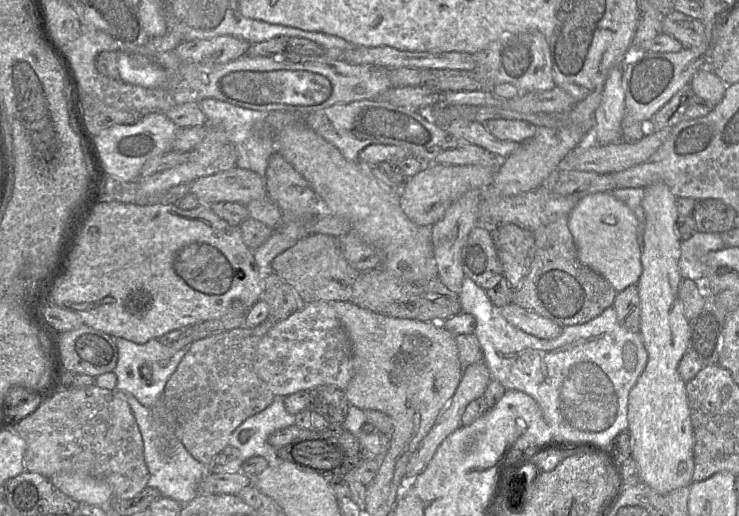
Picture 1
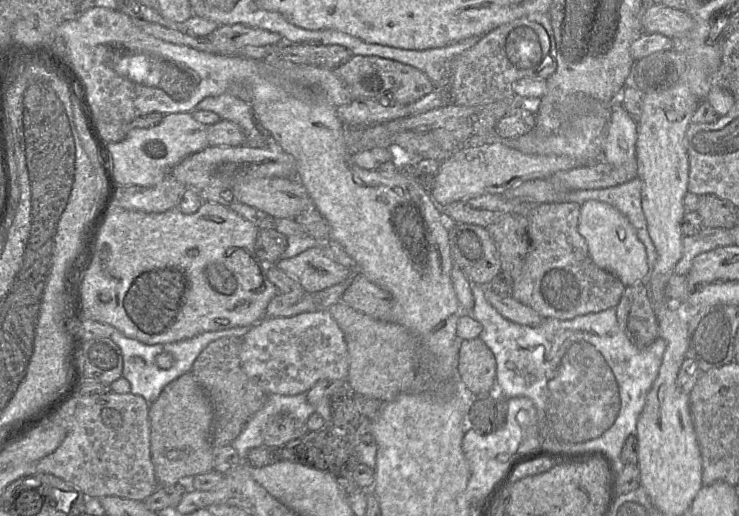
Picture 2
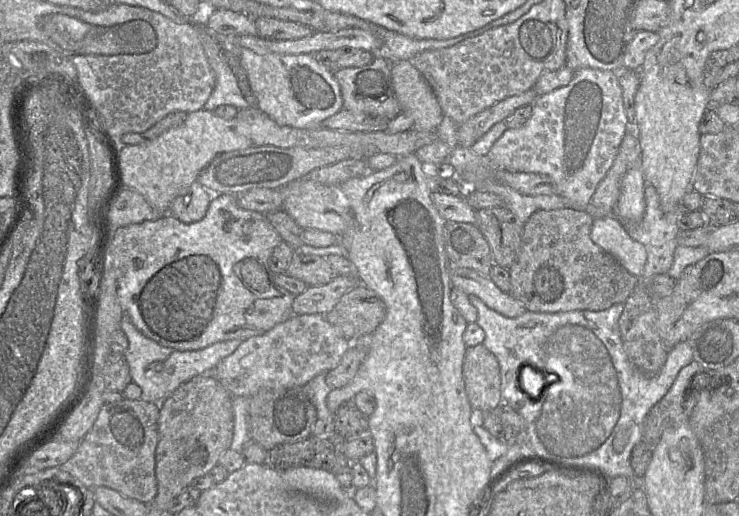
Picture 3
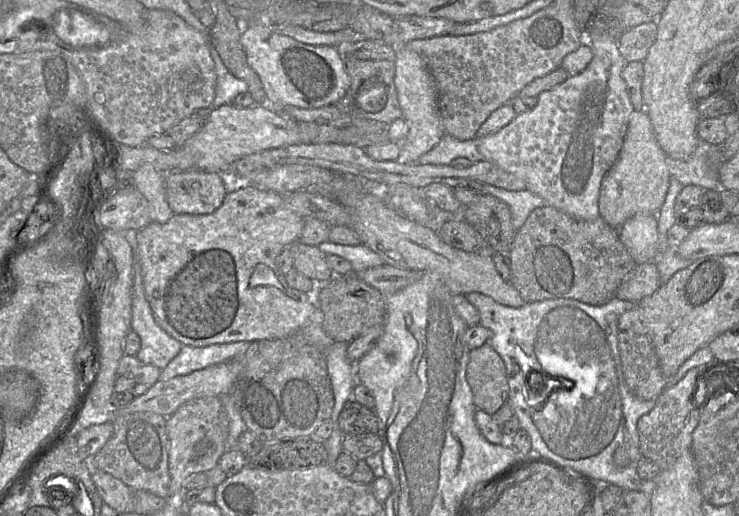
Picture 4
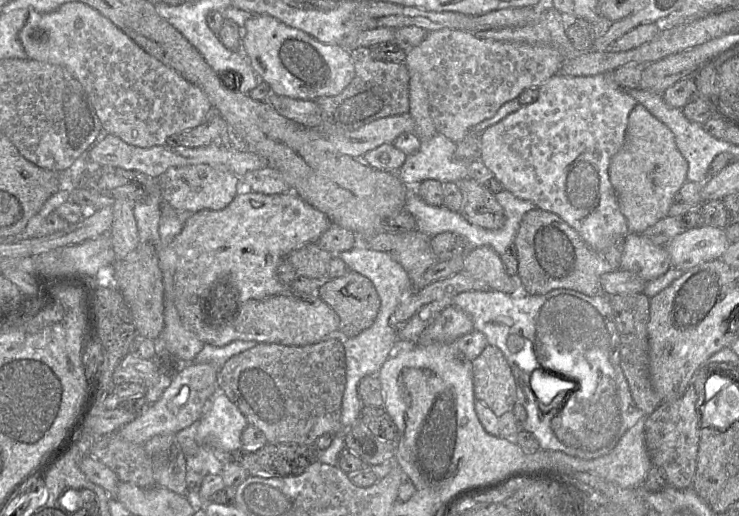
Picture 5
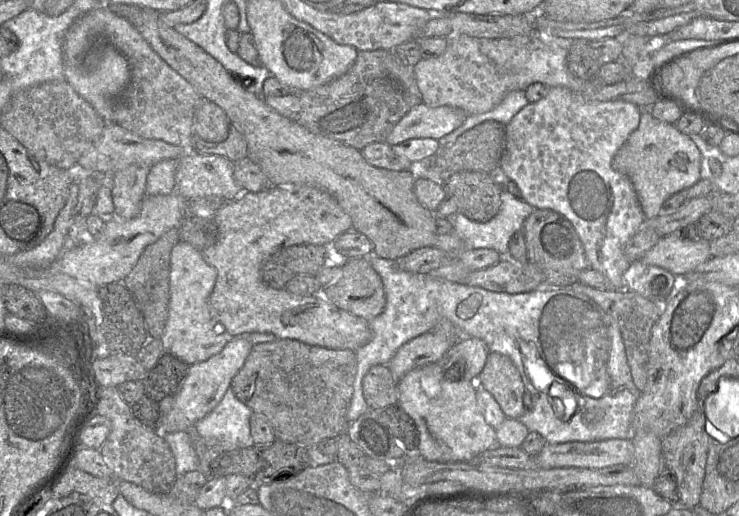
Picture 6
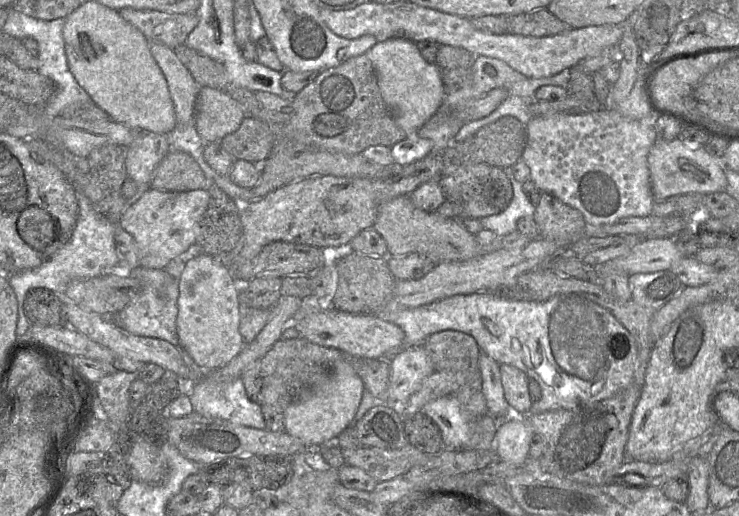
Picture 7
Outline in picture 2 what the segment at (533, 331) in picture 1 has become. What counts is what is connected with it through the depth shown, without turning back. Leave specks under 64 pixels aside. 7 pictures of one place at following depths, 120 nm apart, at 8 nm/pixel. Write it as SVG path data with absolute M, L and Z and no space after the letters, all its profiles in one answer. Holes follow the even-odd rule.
M484 286L484 294L491 306L505 319L529 327L539 326L543 318L532 308L526 306L510 296L500 296Z

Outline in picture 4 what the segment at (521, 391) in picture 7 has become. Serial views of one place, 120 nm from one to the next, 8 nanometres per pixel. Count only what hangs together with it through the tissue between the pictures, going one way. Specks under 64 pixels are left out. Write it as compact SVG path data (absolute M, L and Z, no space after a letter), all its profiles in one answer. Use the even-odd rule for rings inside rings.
M488 343L469 351L466 379L477 409L493 415L507 403L509 385L505 364Z

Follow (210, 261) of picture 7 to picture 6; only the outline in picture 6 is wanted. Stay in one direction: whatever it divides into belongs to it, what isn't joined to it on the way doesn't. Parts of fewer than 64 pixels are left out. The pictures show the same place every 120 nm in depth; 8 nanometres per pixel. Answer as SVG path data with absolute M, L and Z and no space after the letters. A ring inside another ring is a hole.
M180 241L173 247L170 257L169 314L161 342L165 352L179 357L188 365L203 362L221 352L235 337L248 339L253 345L280 340L271 333L229 334L224 325L213 317L209 308L209 297L216 279L215 267L205 261L201 251L185 241Z

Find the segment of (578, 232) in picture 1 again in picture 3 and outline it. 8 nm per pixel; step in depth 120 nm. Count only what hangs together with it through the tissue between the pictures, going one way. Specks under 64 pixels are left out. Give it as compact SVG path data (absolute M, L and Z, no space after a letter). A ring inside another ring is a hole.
M616 215L594 218L591 239L629 273L641 279L647 260L646 248L629 236L617 218Z

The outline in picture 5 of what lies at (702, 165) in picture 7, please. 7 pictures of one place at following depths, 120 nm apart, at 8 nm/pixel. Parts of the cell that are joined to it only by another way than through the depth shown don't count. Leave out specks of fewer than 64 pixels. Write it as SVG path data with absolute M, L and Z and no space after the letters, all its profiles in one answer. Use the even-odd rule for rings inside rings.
M637 104L628 117L624 143L610 159L609 180L616 192L619 207L626 218L629 233L643 233L649 227L668 216L671 203L687 181L688 163L679 152L671 130L655 118L642 105Z

